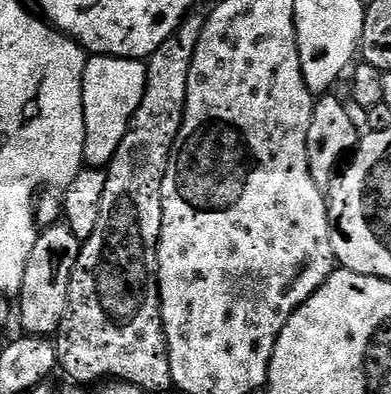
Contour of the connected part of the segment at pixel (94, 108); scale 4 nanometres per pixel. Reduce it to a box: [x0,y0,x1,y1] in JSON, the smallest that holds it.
[83,55,147,169]

